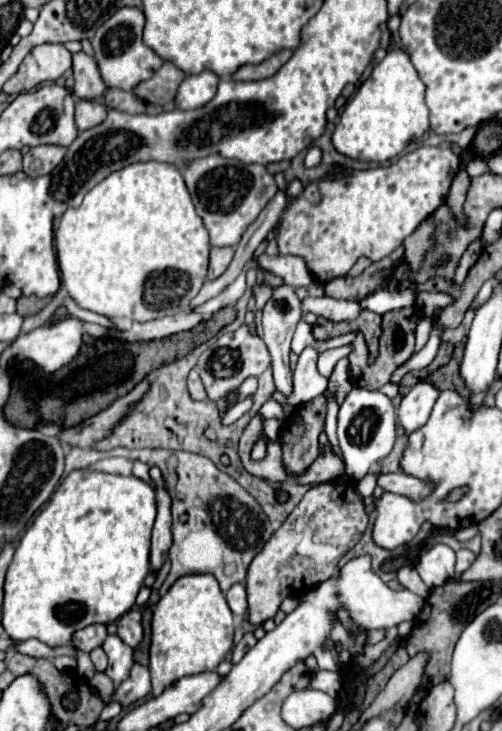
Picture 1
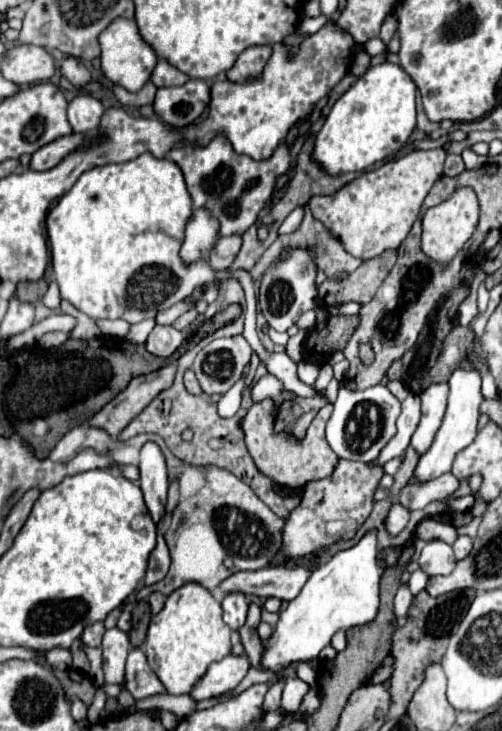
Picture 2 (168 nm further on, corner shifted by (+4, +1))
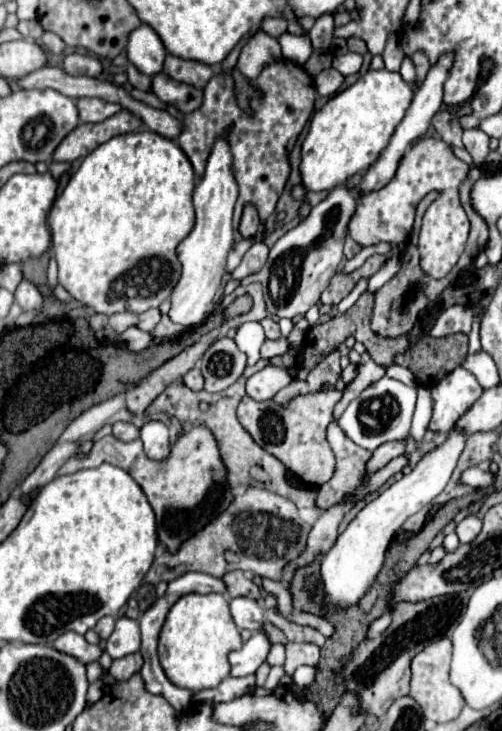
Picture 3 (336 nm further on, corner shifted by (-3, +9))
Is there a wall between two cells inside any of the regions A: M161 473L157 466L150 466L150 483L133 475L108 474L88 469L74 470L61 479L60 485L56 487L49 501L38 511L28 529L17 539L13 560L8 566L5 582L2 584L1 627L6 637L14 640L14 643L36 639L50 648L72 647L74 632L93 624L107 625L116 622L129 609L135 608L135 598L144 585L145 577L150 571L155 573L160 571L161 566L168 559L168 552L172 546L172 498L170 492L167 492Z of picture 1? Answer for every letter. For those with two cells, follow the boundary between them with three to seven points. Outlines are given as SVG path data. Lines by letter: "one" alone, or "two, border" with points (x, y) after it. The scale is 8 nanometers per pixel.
A: two, border (150, 482), (153, 488), (153, 502), (156, 508), (149, 549), (150, 570)

